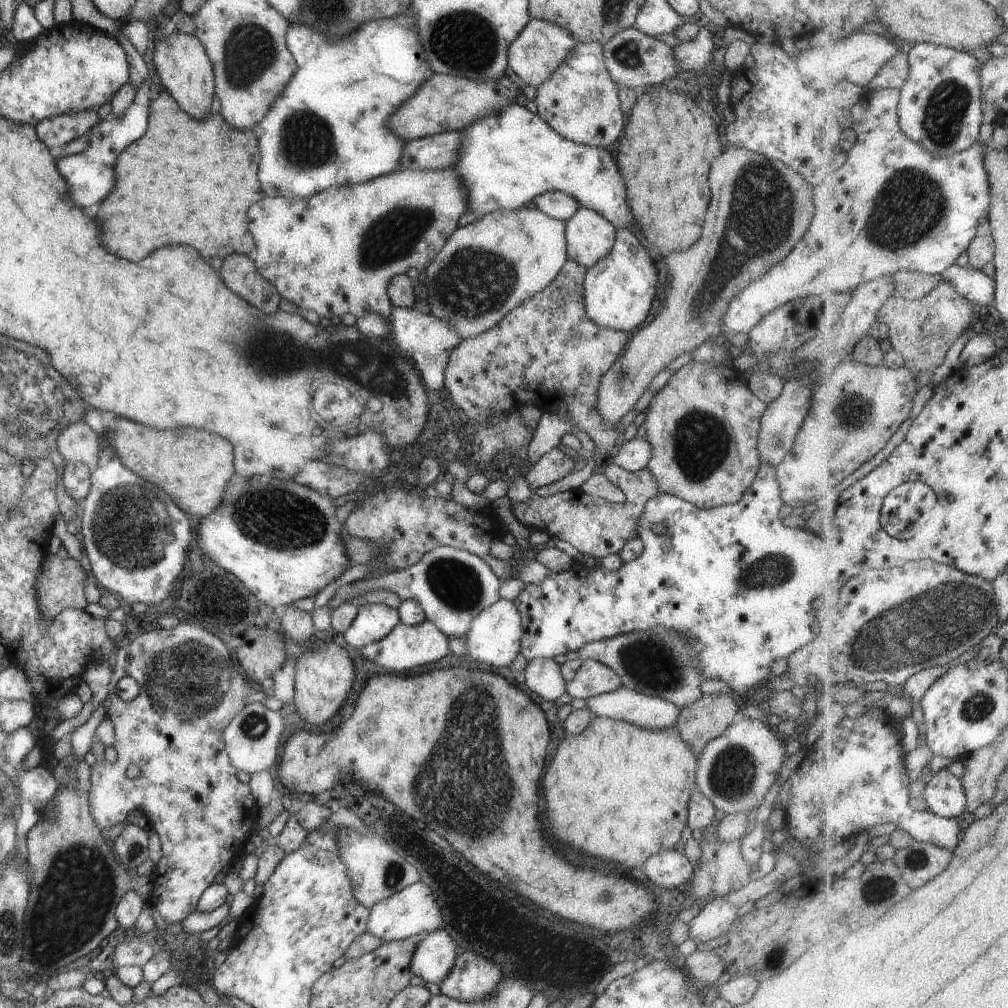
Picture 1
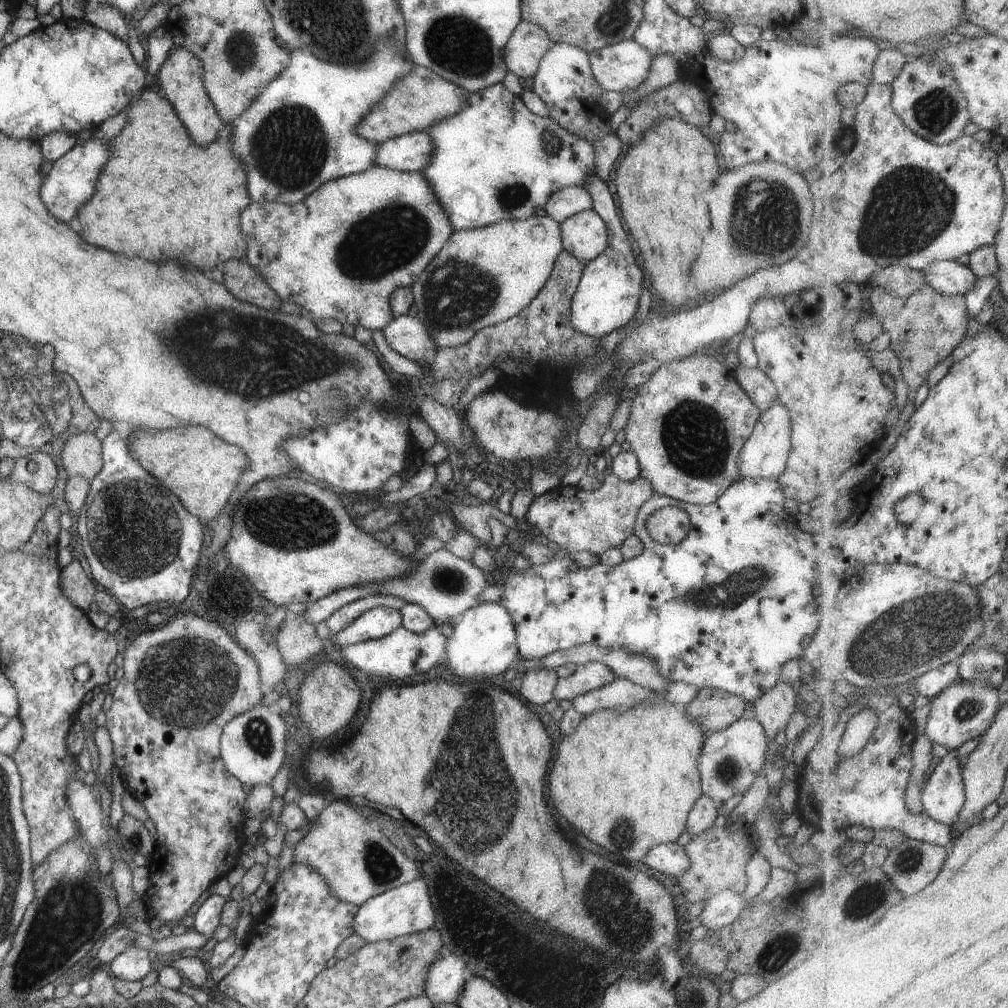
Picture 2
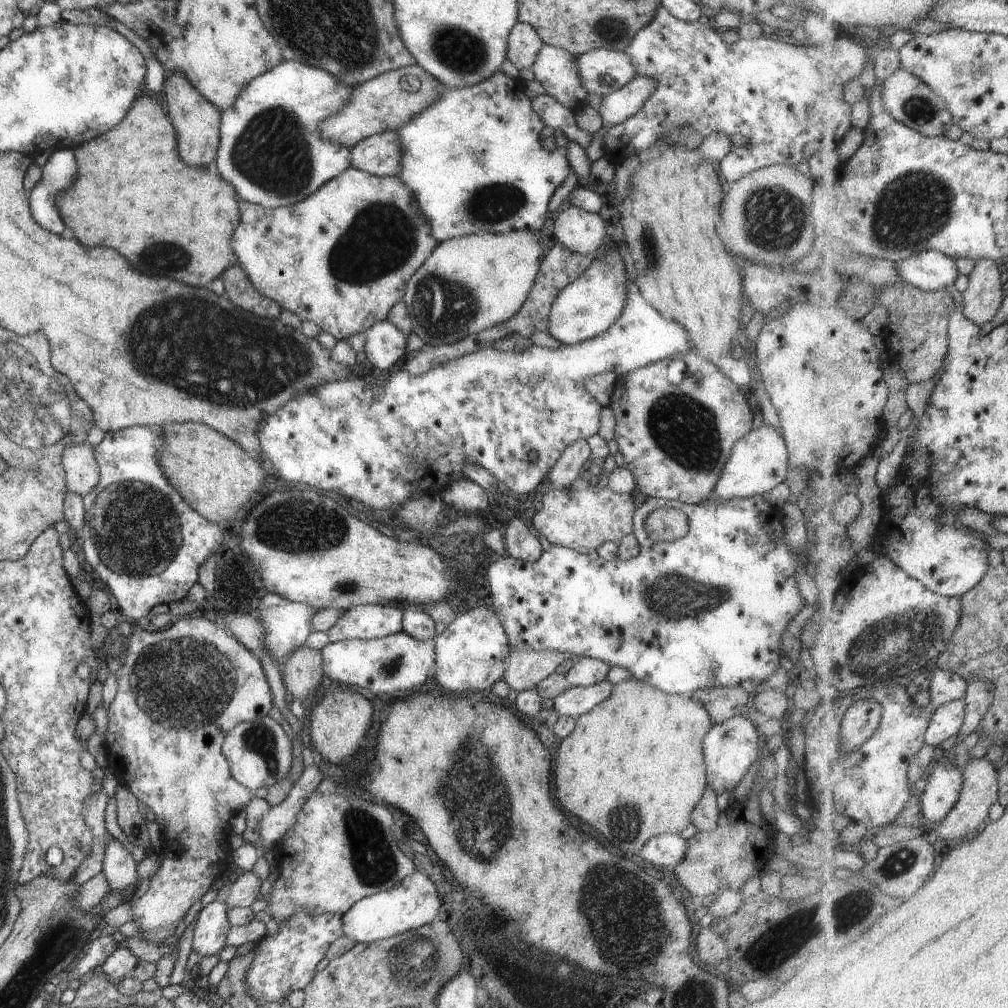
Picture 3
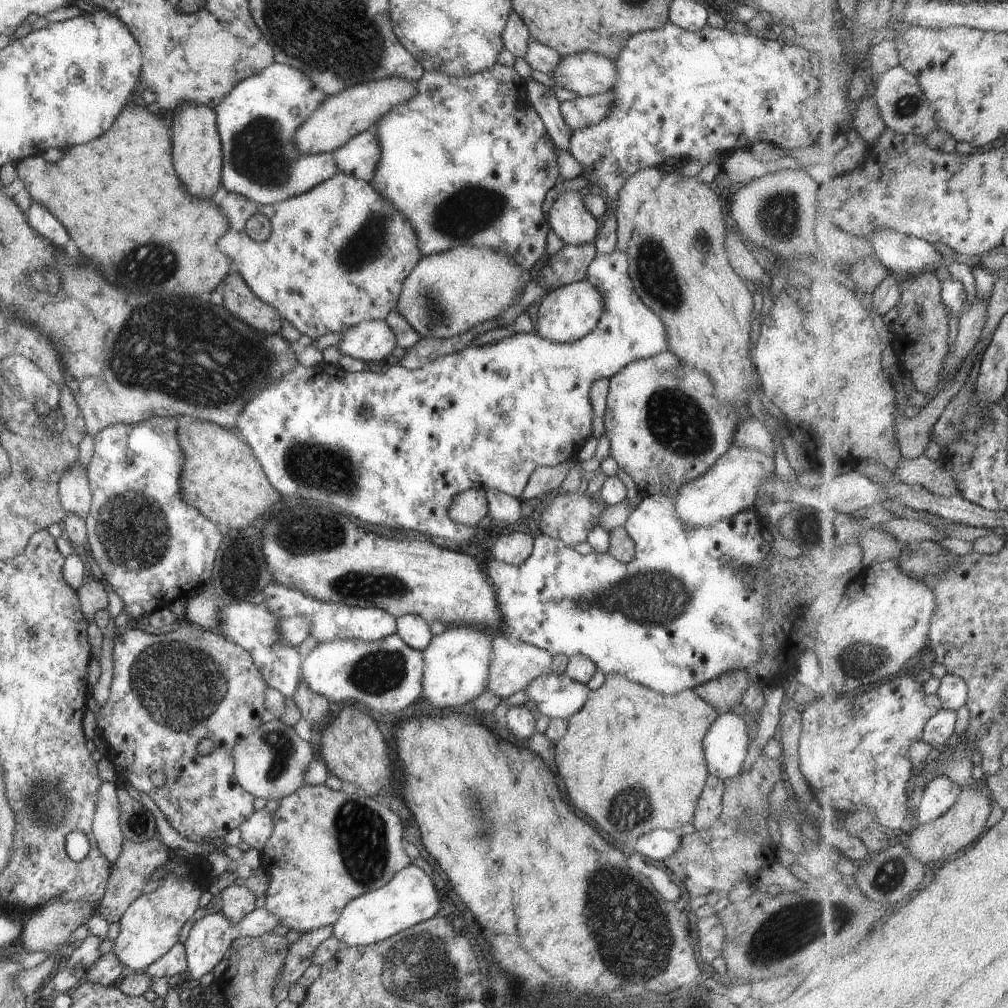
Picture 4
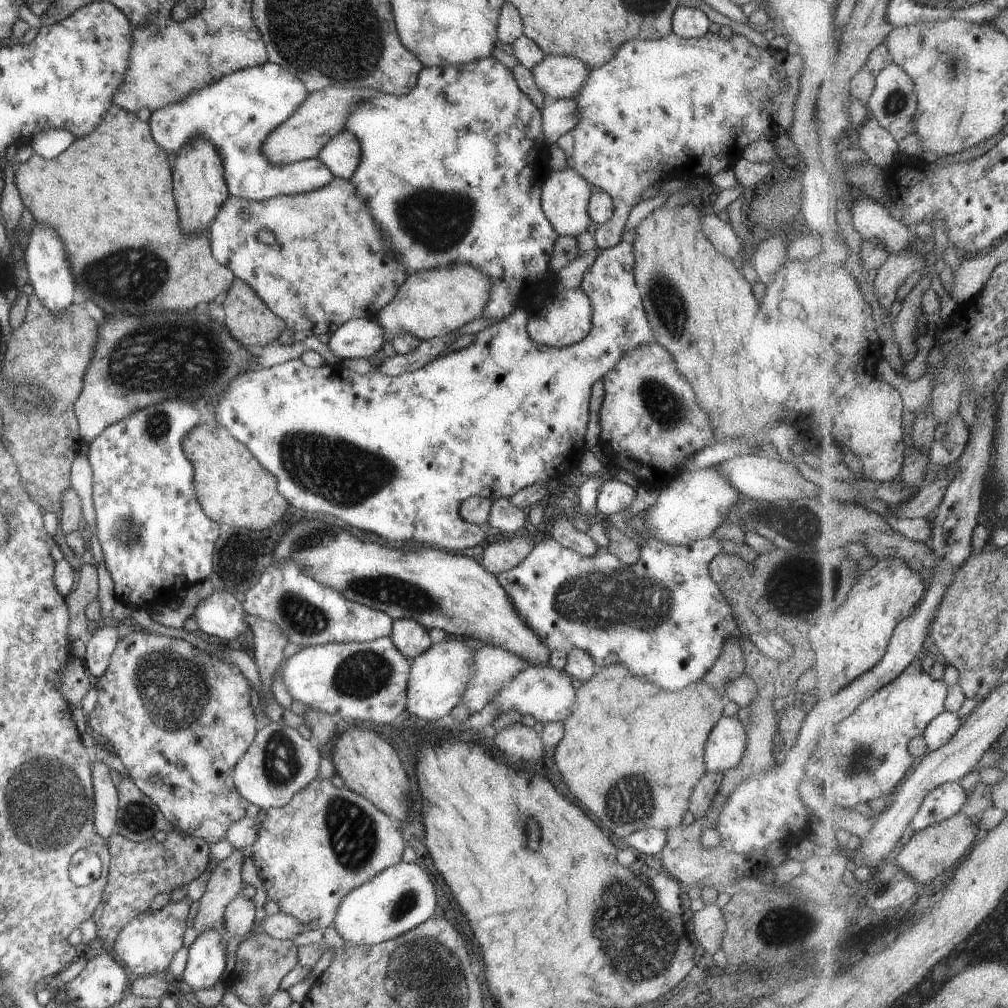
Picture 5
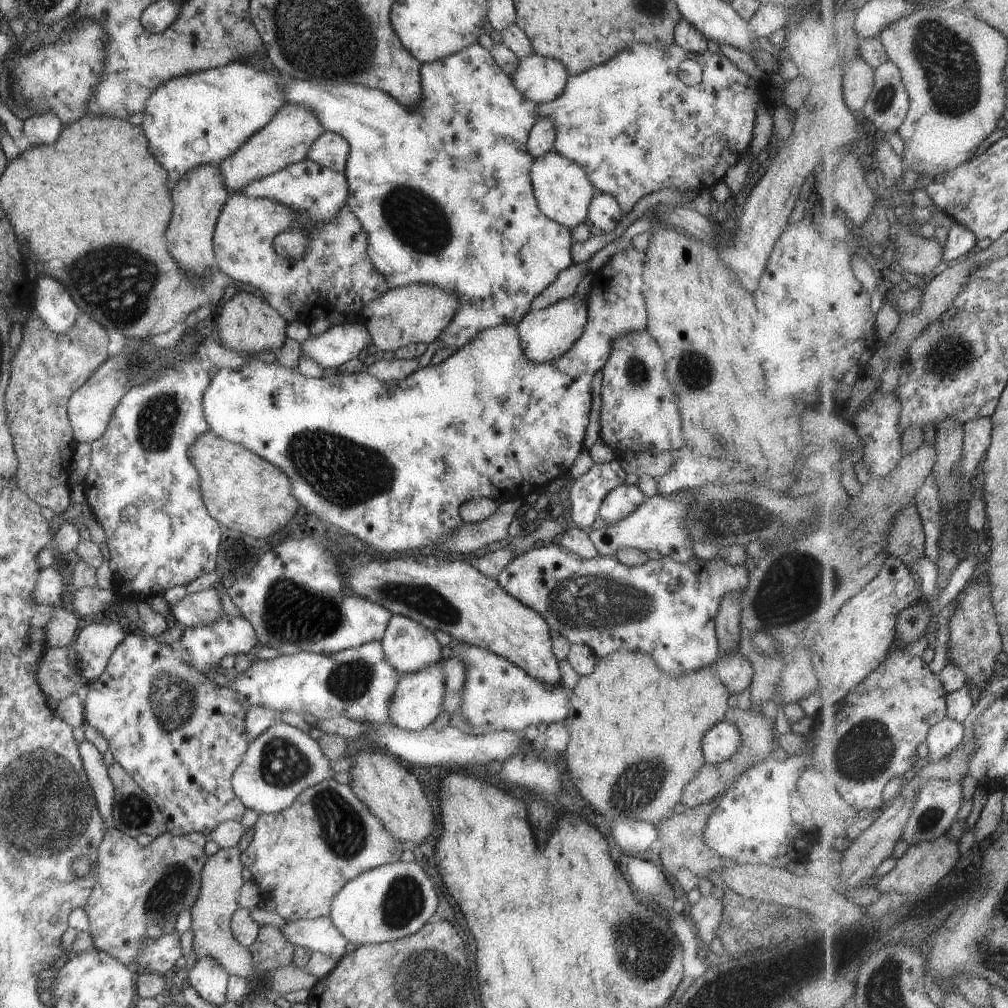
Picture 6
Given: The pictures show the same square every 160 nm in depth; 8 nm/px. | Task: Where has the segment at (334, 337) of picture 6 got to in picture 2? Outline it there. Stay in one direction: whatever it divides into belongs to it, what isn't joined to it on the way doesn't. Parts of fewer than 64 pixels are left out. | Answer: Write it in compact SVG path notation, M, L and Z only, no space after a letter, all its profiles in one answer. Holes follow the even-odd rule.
M407 313L393 317L382 333L389 348L410 361L428 360L437 350L424 322Z

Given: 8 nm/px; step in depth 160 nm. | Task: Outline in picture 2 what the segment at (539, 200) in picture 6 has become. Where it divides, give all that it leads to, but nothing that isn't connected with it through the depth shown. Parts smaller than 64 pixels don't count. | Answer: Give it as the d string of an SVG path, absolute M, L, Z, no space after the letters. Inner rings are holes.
M592 208L575 213L558 225L563 249L572 257L586 263L604 251L608 241L606 226Z

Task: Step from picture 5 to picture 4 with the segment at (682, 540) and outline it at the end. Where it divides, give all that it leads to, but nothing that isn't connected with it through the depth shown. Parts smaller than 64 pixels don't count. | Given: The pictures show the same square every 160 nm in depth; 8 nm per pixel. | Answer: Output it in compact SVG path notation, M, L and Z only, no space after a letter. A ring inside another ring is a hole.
M731 446L717 461L697 478L681 484L677 494L671 498L677 520L685 526L699 528L711 526L723 518L753 507L757 494L757 484L763 484L774 472L774 458L769 458L757 450Z

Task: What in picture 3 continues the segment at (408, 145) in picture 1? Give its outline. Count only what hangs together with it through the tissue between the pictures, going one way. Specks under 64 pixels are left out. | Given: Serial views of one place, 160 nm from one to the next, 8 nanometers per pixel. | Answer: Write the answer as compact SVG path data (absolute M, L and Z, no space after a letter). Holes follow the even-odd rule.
M395 131L373 134L349 148L349 167L367 172L371 176L397 175L399 160L401 160L401 152Z

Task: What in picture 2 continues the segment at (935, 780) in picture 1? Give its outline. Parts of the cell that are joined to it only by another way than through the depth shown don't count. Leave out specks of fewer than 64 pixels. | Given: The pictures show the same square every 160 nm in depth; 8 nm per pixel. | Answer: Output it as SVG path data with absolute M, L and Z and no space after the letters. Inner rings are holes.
M950 751L940 760L922 794L925 813L949 826L959 822L966 803L965 761L957 758L955 752Z

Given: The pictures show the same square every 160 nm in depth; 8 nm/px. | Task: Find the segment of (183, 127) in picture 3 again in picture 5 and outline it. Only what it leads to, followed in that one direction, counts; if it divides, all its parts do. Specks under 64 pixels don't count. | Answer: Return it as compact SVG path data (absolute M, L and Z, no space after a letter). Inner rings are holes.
M193 135L187 139L178 152L174 156L172 166L172 191L174 196L174 204L177 207L178 219L180 227L183 228L185 234L206 228L207 223L213 220L217 214L219 205L228 197L228 190L224 181L224 174L219 155L216 153L215 147L199 135Z

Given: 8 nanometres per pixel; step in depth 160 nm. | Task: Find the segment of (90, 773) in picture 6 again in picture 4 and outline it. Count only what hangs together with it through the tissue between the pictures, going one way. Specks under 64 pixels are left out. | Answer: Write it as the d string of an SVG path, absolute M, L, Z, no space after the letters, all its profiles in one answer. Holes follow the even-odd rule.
M104 781L99 784L91 822L91 832L98 852L101 852L111 865L117 854L121 852L124 840L118 824L119 800L117 800L116 788L116 782Z

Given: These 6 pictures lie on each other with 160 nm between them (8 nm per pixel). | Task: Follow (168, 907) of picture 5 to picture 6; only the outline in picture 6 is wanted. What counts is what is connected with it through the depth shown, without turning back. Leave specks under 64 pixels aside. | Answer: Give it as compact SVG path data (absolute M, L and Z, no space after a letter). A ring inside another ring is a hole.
M175 929L171 932L161 931L157 938L141 935L137 954L132 960L132 968L135 972L149 971L163 976L180 956L181 946Z

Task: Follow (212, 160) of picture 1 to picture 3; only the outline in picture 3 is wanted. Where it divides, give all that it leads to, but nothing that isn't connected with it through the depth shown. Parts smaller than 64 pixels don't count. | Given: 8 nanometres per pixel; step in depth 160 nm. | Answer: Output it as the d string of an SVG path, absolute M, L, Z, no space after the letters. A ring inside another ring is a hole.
M139 96L139 98L133 100L129 110L125 112L125 116L123 116L123 118L119 120L119 123L115 124L113 128L74 148L73 158L75 158L76 166L75 180L73 180L73 184L71 184L67 190L59 190L59 192L55 194L55 208L57 208L57 214L59 214L59 218L61 218L64 226L69 226L69 228L73 230L75 240L79 240L83 246L109 246L109 248L117 250L121 256L129 258L131 266L133 266L135 270L141 270L143 274L173 278L173 280L177 280L177 282L189 284L189 286L205 286L205 284L211 282L213 278L220 277L225 268L237 264L237 258L235 258L235 254L233 254L233 250L231 250L231 246L229 246L231 234L238 226L237 199L235 190L233 190L225 180L221 180L214 169L211 170L213 174L209 174L205 168L193 168L193 166L183 164L183 162L179 160L175 148L175 132L173 132L167 114L163 112L163 108L161 108L153 98L149 96Z

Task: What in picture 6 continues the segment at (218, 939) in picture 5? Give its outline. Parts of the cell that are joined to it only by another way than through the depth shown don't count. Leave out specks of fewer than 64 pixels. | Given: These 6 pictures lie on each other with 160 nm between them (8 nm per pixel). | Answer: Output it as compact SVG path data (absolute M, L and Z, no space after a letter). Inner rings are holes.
M214 958L196 959L187 973L188 984L203 1000L215 1004L215 1006L223 1004L229 975Z

